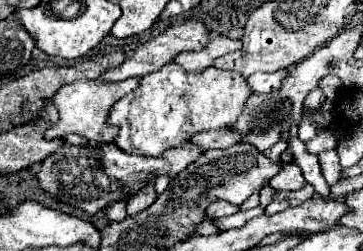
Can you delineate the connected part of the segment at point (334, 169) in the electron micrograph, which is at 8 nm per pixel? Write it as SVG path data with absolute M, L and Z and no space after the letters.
M325 150L318 156L320 168L329 186L341 179L341 165L337 150Z

